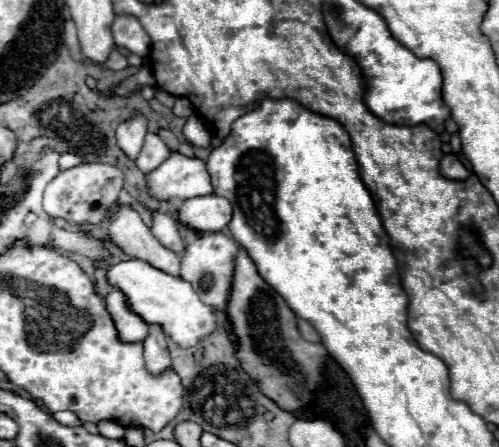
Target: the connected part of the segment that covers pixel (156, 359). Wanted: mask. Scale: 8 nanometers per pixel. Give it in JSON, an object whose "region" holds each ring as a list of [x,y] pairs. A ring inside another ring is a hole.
{"region":[[[150,324],[150,332],[144,340],[144,360],[146,360],[146,368],[150,368],[150,372],[154,374],[172,366],[166,346],[166,334],[160,324]]]}

